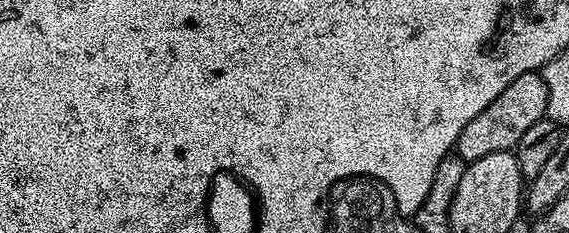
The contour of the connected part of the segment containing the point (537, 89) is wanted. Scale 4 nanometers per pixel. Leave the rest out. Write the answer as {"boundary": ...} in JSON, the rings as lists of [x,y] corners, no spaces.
{"boundary":[[[541,72],[525,73],[520,75],[520,79],[512,79],[512,83],[508,83],[508,87],[504,87],[504,91],[500,91],[500,95],[496,95],[496,99],[488,103],[488,107],[484,107],[480,115],[476,115],[476,119],[472,119],[472,123],[468,123],[464,131],[460,131],[457,156],[469,163],[484,159],[484,155],[492,155],[496,151],[511,152],[520,143],[524,131],[546,117],[547,107],[548,87]]]}

